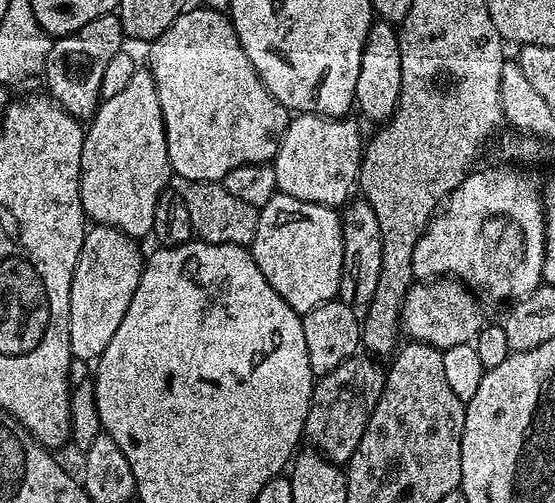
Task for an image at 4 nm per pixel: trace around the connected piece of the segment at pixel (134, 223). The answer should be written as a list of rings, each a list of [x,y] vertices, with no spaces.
[[[138,70],[114,98],[101,99],[92,119],[87,121],[80,163],[80,197],[85,217],[93,225],[105,224],[133,238],[147,237],[154,226],[154,206],[158,206],[158,198],[169,187],[171,180],[168,179],[173,176],[170,154],[166,150],[162,106],[158,106],[158,86],[154,86],[151,72]]]

